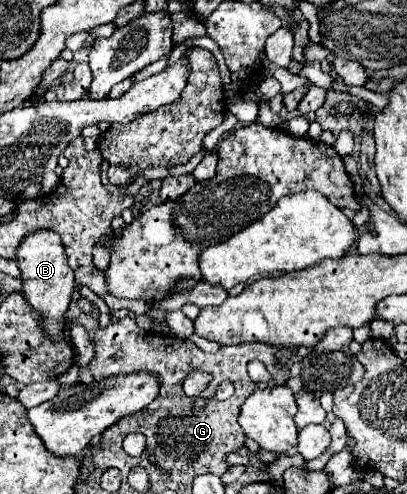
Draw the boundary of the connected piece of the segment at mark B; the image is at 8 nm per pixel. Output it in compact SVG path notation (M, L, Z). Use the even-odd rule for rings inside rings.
M37 231L29 235L17 249L17 265L21 269L21 281L25 299L29 305L43 315L43 327L53 339L61 339L65 329L65 313L71 301L75 277L73 269L67 265L67 255L61 245L61 237L53 231Z

